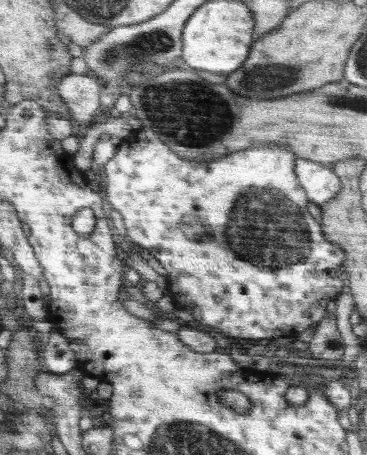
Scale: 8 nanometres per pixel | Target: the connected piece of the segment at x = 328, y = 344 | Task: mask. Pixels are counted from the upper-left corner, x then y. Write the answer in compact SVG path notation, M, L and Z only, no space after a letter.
M329 312L329 316L321 320L317 325L317 330L308 344L308 348L313 353L313 357L319 359L341 359L343 355L343 339L335 327L335 314Z

